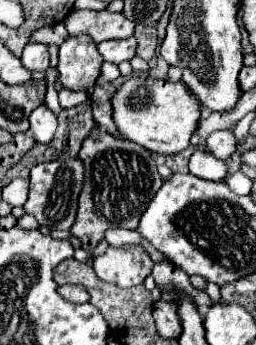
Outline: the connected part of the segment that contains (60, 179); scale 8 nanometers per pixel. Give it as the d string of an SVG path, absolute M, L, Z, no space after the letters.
M61 159L61 161L49 161L35 165L31 169L31 187L29 187L29 199L23 205L25 213L33 215L45 229L65 229L69 231L75 223L77 213L77 197L83 187L83 165L75 159Z

